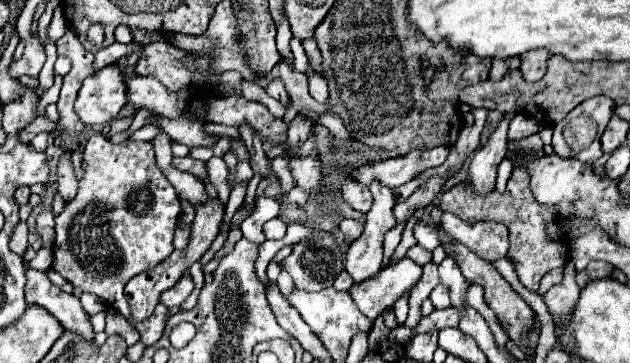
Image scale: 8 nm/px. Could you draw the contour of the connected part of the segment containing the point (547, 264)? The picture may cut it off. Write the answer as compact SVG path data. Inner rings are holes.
M515 169L509 183L507 183L507 191L505 195L493 191L489 195L475 195L471 191L471 187L467 187L465 183L455 185L453 189L445 191L441 195L441 203L439 203L441 211L451 211L457 217L461 217L467 223L475 223L475 221L497 221L507 225L509 229L509 253L507 257L513 259L515 263L515 271L519 275L519 281L529 289L529 291L537 291L539 289L539 281L545 273L563 267L567 261L567 247L559 245L555 241L547 239L545 227L547 223L555 221L555 211L553 207L543 207L535 201L531 189L529 189L529 175L525 169Z

